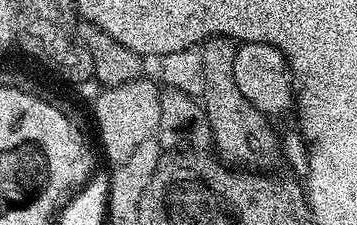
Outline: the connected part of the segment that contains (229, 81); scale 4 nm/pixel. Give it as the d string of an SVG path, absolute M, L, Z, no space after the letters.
M211 36L199 49L204 67L204 90L200 98L209 120L211 137L220 142L228 158L258 164L268 164L270 160L279 163L280 144L267 115L244 97L237 85L235 60L238 49L237 43L228 36Z

